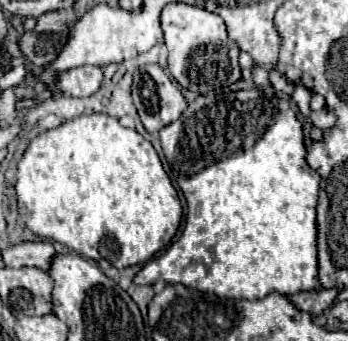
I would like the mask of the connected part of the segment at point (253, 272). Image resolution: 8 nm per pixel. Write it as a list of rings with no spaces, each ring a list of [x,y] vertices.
[[[248,89],[248,91],[228,91],[226,95],[218,97],[216,95],[200,95],[196,97],[188,109],[170,125],[160,129],[160,141],[162,149],[166,155],[166,161],[176,169],[178,173],[178,187],[182,189],[186,203],[188,203],[188,215],[186,215],[186,227],[182,231],[182,237],[178,241],[170,244],[166,253],[149,260],[142,271],[136,275],[134,283],[138,285],[154,285],[156,281],[164,283],[182,283],[186,287],[214,293],[218,297],[228,297],[228,299],[262,299],[272,291],[278,291],[282,295],[292,295],[298,291],[308,291],[318,287],[318,247],[316,247],[316,205],[318,205],[318,183],[320,175],[310,169],[306,163],[306,147],[304,147],[304,131],[302,123],[296,117],[296,111],[290,107],[286,99],[280,99],[276,95],[266,95],[260,89]]]

